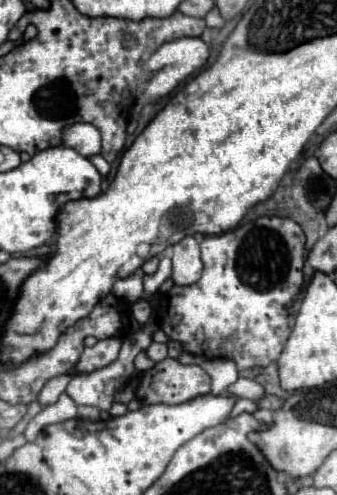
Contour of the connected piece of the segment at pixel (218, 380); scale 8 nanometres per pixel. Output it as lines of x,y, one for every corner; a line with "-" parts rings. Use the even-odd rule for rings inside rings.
181,353
177,357
179,363
199,363
211,377
211,395
223,395
229,385
235,383
235,379
239,377
237,373
237,367
233,361
227,361
227,359
209,359
209,361
203,361
203,359
195,359
193,355
189,353

